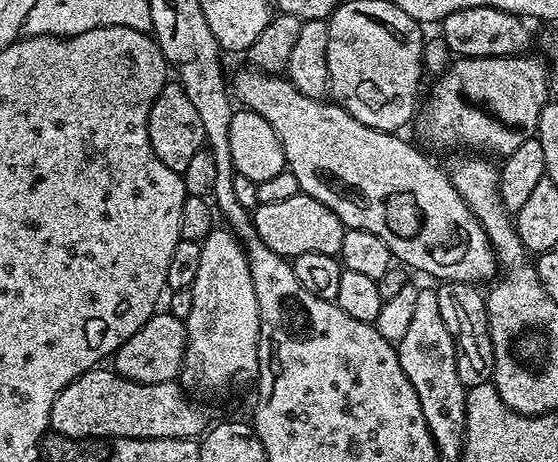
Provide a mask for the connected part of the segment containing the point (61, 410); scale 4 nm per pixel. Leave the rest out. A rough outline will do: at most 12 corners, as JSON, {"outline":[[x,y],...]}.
{"outline":[[112,369],[55,397],[67,437],[191,439],[205,415],[176,382]]}

